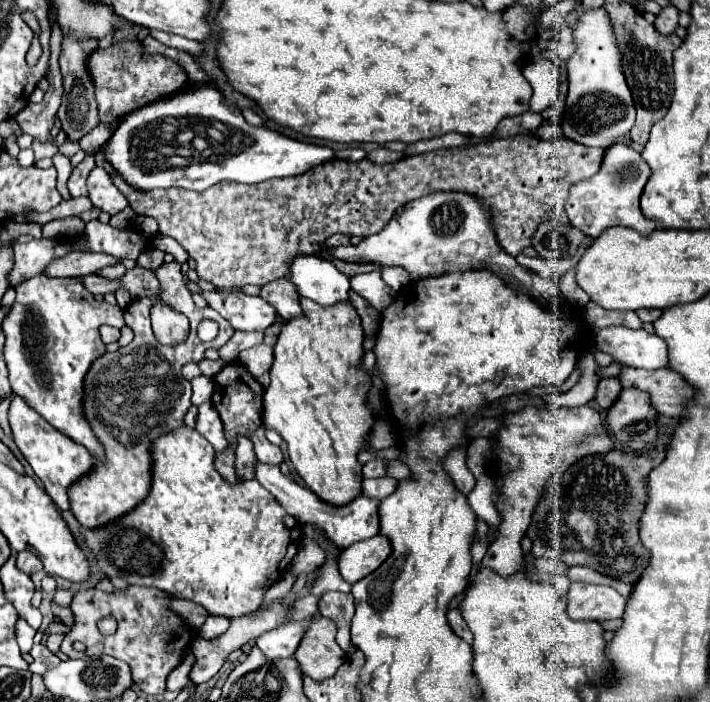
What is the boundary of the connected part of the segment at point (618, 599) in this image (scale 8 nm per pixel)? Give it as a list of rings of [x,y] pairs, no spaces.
[[[572,582],[568,590],[568,616],[572,620],[612,620],[622,618],[626,600],[612,588],[600,584]]]

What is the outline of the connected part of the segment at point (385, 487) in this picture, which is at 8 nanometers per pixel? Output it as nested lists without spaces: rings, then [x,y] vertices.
[[[388,476],[374,478],[374,480],[364,480],[362,482],[362,494],[368,496],[368,498],[374,498],[374,500],[382,500],[382,498],[386,498],[394,492],[396,484],[398,482],[394,478],[388,478]]]

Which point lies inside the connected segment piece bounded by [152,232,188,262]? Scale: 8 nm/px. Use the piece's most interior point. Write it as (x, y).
(161, 241)

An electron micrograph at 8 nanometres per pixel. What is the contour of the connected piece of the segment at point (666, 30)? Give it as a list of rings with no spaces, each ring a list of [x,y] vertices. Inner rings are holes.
[[[668,6],[664,8],[658,16],[656,16],[656,22],[654,22],[654,28],[662,34],[662,36],[668,36],[668,34],[674,34],[674,30],[678,28],[678,10],[674,6]]]

